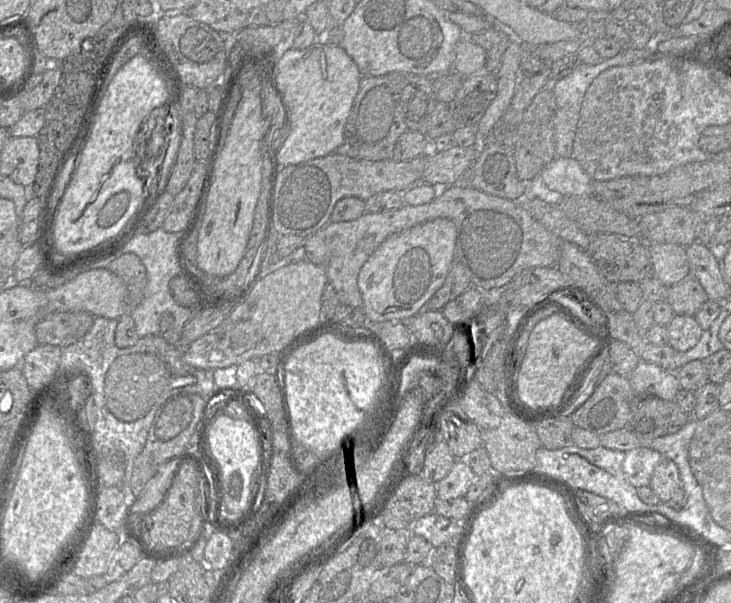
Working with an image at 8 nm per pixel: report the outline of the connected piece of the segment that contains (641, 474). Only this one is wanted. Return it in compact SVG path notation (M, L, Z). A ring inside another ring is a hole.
M639 446L626 452L622 469L627 480L636 488L649 486L654 469L662 460L663 456L658 451Z

